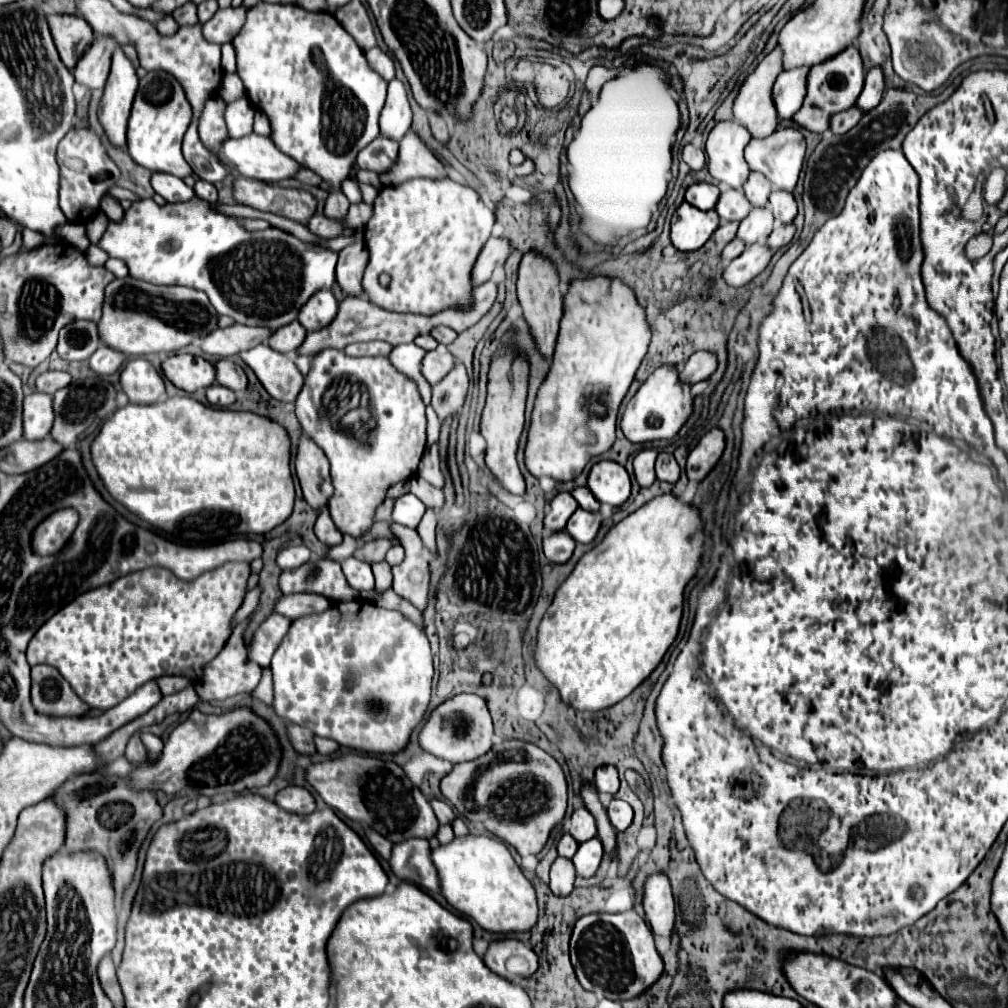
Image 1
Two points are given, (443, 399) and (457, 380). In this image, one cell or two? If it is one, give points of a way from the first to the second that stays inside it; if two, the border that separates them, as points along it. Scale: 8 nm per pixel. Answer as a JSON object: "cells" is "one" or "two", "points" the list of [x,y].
{"cells":"one","points":[[459,392]]}

